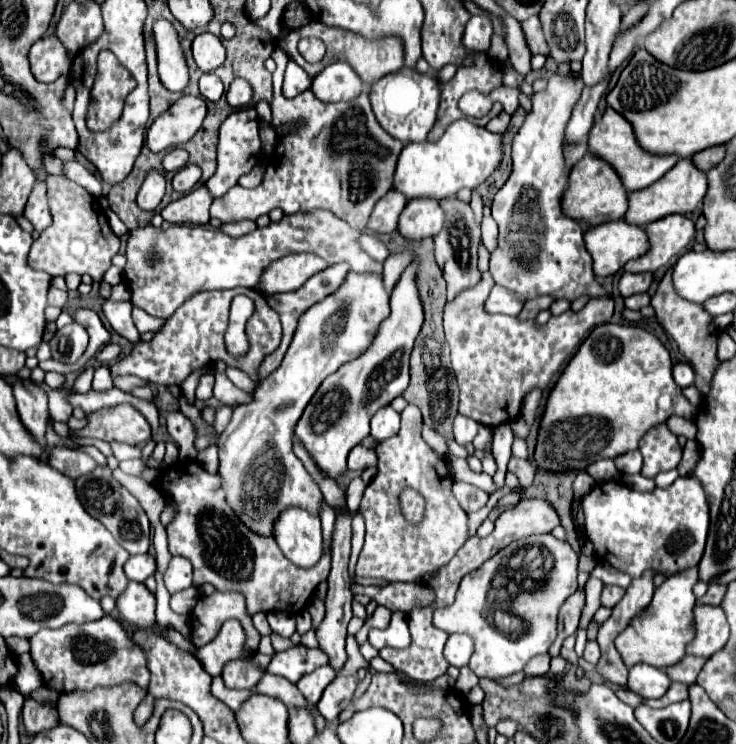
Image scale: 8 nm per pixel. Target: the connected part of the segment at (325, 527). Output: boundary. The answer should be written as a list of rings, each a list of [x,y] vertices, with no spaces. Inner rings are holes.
[[[324,503],[319,518],[322,526],[323,548],[329,548],[333,541],[332,533],[336,518],[333,508]]]

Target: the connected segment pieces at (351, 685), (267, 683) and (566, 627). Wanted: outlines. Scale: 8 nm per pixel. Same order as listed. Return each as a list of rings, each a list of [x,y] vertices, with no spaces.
[[[348,635],[346,638],[346,652],[348,659],[345,668],[337,674],[335,682],[325,688],[321,700],[317,702],[319,714],[329,724],[335,724],[339,712],[349,706],[349,700],[351,700],[351,696],[355,692],[355,686],[358,683],[358,670],[363,667],[369,667],[361,655],[359,645],[353,635]]]
[[[265,672],[265,674],[261,676],[261,680],[257,682],[257,692],[281,700],[287,708],[297,708],[299,704],[311,706],[311,704],[301,696],[301,692],[297,690],[297,686],[295,686],[293,682],[289,682],[289,680],[285,680],[285,678],[279,678],[279,676],[275,676],[275,674],[269,674],[269,672]]]
[[[577,590],[573,596],[569,596],[559,612],[559,634],[557,634],[557,640],[555,644],[549,648],[549,656],[551,658],[557,658],[559,656],[559,650],[561,650],[561,644],[567,636],[575,634],[577,626],[579,626],[579,618],[581,618],[581,610],[583,610],[583,604],[585,604],[585,594],[583,590]]]

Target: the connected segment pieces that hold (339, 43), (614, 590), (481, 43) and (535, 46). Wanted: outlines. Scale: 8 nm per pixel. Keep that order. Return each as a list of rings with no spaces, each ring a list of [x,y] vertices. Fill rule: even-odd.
[[[311,20],[309,24],[305,24],[303,28],[297,28],[297,30],[291,30],[281,42],[279,42],[279,48],[289,56],[293,58],[301,68],[307,70],[309,76],[317,76],[323,66],[335,62],[335,60],[347,60],[347,64],[351,64],[355,68],[355,72],[359,72],[359,78],[363,80],[363,84],[371,86],[375,80],[383,78],[383,74],[391,74],[399,68],[405,66],[405,48],[403,48],[403,40],[399,36],[385,36],[385,38],[379,38],[379,40],[369,40],[361,34],[355,34],[351,30],[345,30],[345,28],[331,28],[319,20]],[[305,36],[315,36],[315,38],[321,38],[327,46],[327,54],[321,62],[317,64],[309,64],[303,60],[303,56],[297,54],[297,42]]]
[[[605,586],[603,594],[601,594],[601,604],[605,608],[613,608],[623,596],[625,596],[623,588],[619,588],[619,586]]]
[[[473,16],[463,32],[463,46],[471,52],[485,52],[491,44],[491,20],[487,16]]]
[[[531,18],[531,20],[523,22],[521,26],[525,30],[525,38],[531,48],[531,54],[545,54],[547,56],[547,44],[545,44],[543,32],[539,28],[539,18]]]

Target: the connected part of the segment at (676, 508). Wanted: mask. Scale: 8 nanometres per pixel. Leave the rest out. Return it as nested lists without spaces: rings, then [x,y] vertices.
[[[693,476],[677,478],[671,486],[653,492],[637,492],[619,482],[601,482],[583,496],[581,506],[585,514],[583,530],[595,548],[595,556],[631,578],[641,578],[647,570],[673,576],[697,566],[703,556],[709,504]]]

